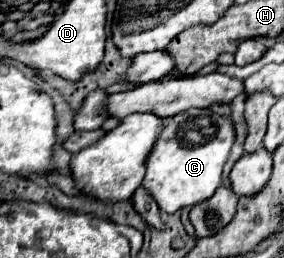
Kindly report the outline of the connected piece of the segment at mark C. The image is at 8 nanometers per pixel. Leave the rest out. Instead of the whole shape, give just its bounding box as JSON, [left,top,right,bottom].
[143,108,235,214]

